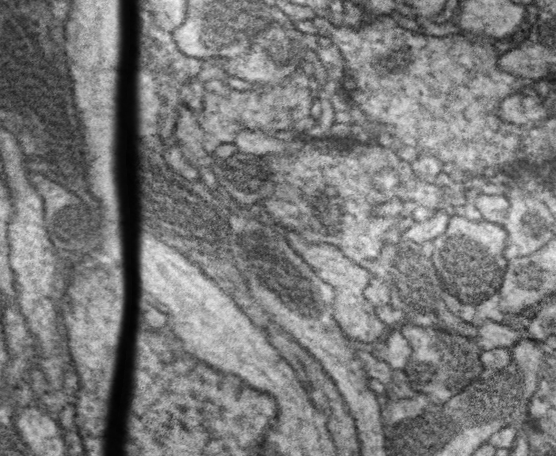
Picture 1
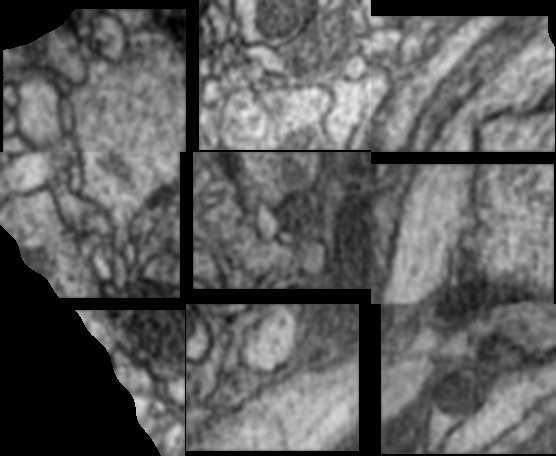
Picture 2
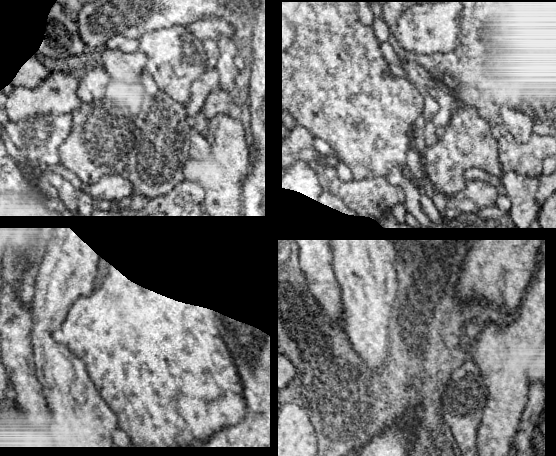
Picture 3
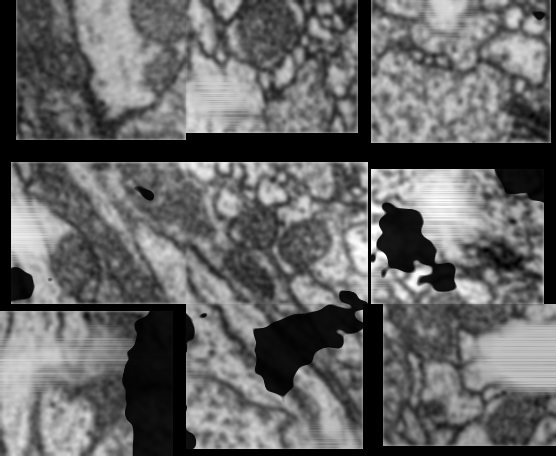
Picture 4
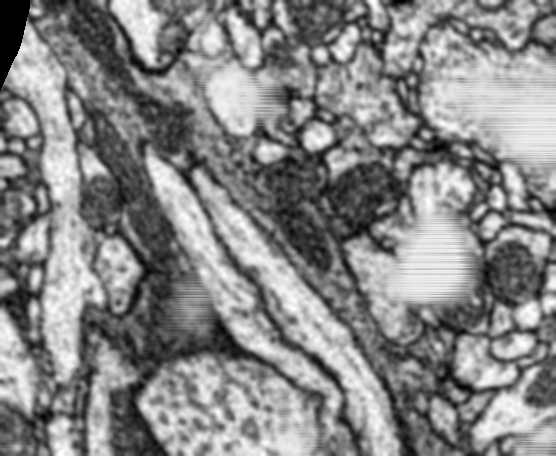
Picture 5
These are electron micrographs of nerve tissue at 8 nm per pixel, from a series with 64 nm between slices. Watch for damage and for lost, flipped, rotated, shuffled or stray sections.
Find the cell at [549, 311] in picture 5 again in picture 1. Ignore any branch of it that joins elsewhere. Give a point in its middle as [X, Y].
[487, 311]

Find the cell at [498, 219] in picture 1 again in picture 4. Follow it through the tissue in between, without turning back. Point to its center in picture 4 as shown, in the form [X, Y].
[452, 251]

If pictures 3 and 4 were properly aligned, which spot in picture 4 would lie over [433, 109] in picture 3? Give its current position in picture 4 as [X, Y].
[348, 178]

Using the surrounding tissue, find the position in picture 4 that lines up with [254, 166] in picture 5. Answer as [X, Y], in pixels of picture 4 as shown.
[221, 216]

